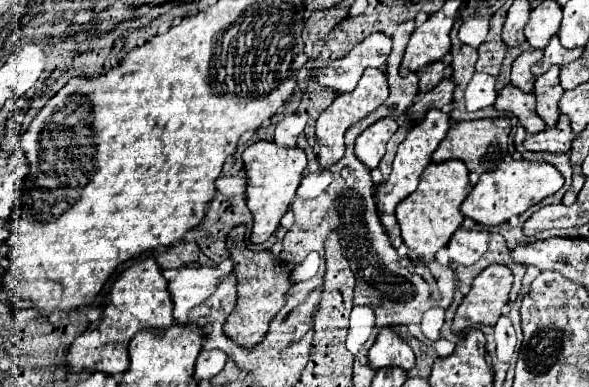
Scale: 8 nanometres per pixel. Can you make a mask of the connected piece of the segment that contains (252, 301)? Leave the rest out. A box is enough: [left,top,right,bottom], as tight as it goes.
[223,240,293,348]

